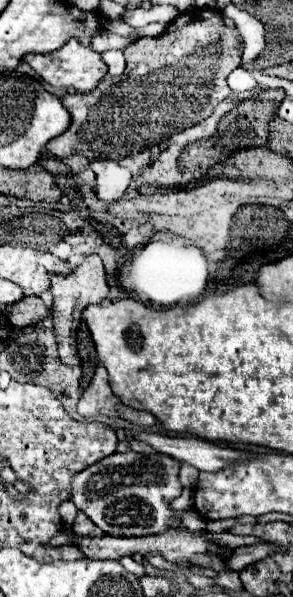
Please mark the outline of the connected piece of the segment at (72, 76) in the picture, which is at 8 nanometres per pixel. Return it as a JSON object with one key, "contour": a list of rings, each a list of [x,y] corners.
{"contour":[[[69,40],[63,48],[51,52],[51,54],[27,54],[23,56],[23,62],[27,62],[45,82],[51,86],[63,86],[63,88],[73,88],[77,92],[89,92],[95,90],[99,80],[107,74],[107,66],[101,60],[101,54],[91,50],[89,46],[79,44],[77,40]]]}

